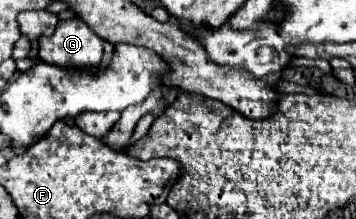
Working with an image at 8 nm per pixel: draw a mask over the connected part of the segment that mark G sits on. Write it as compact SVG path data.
M81 18L61 20L51 36L39 40L39 56L57 66L97 66L103 56L103 40Z

